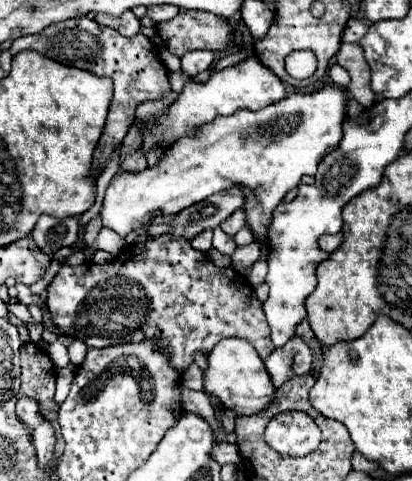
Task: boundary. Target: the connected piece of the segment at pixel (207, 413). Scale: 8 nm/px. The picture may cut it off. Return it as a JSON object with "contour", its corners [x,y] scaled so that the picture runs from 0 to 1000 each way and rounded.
{"contour":[[[437,800],[437,821],[442,821],[442,846],[451,854],[471,854],[485,859],[490,867],[505,871],[505,879],[515,884],[519,900],[524,900],[524,871],[519,871],[519,850],[500,825],[495,813],[466,813],[451,800]]]}

